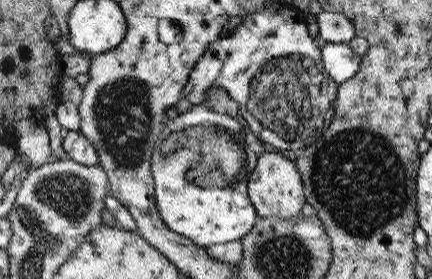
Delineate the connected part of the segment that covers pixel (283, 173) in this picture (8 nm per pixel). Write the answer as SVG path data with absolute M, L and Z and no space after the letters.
M267 151L257 157L256 165L248 178L248 195L259 217L262 218L296 218L304 205L304 187L302 187L299 168L294 161L282 157L280 153Z

